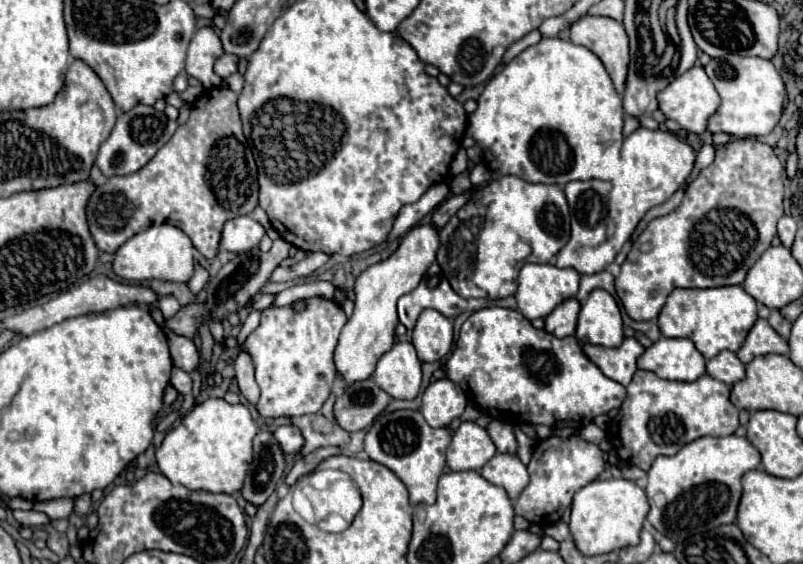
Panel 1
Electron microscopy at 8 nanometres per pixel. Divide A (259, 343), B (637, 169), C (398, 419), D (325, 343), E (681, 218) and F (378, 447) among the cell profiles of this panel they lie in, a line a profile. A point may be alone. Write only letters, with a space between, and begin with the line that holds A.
A D
B
C F
E

